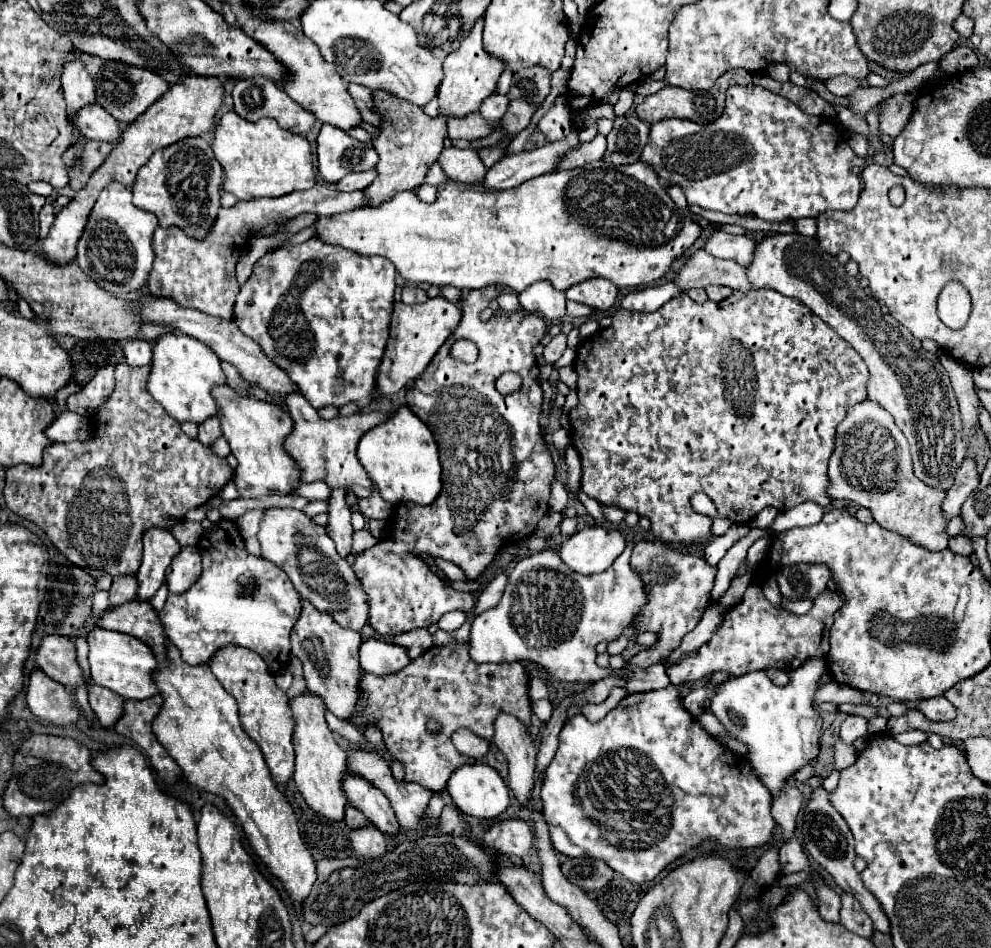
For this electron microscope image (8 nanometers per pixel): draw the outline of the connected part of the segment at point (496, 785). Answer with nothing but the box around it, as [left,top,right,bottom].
[447,763,509,821]

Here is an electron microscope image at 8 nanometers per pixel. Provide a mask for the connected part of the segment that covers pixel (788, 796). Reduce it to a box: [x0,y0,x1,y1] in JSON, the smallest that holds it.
[771,785,803,841]

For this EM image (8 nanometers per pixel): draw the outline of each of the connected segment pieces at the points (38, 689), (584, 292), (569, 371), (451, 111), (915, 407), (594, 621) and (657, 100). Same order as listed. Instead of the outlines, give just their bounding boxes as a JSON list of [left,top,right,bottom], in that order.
[[27,669,79,725],[565,279,617,311],[559,365,577,389],[439,17,503,117],[747,233,967,489],[469,549,647,683],[635,69,751,123]]

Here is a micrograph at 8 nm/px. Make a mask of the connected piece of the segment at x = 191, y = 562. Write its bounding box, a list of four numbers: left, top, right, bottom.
[169,547,201,593]

